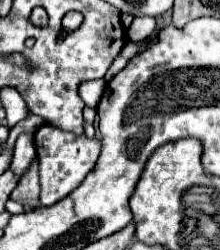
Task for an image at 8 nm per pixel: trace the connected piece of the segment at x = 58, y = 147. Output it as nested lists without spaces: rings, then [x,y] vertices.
[[[43,124],[35,132],[35,146],[37,146],[37,158],[39,158],[39,178],[41,178],[41,204],[51,206],[59,200],[63,200],[67,194],[71,194],[91,172],[99,158],[99,140],[89,140],[87,136],[73,136],[63,134],[51,124]]]

